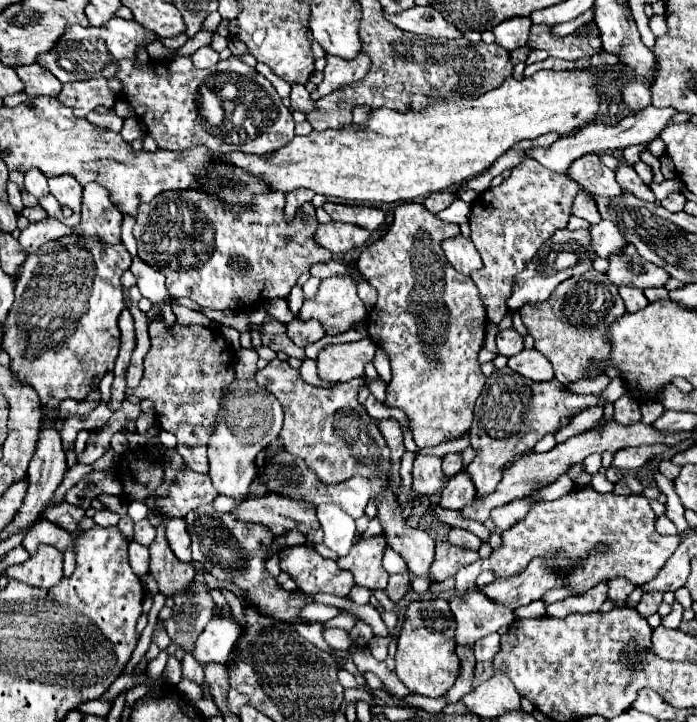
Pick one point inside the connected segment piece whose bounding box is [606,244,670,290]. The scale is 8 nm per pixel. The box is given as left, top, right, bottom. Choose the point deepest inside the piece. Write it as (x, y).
(629, 268)

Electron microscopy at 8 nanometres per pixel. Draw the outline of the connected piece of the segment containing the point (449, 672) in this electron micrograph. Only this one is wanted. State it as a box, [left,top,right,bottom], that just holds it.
[396,598,460,698]

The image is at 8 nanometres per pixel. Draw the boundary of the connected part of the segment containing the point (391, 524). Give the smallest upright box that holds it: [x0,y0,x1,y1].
[376,488,436,584]

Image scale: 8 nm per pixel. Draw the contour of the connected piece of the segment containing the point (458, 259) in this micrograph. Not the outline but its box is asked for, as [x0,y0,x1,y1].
[442,234,482,274]

